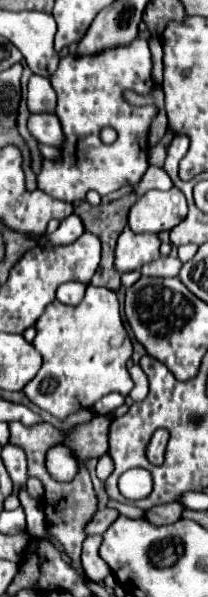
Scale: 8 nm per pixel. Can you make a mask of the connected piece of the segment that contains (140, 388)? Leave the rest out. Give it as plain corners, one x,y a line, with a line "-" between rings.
134,364
130,368
130,376
134,380
134,388
132,388
132,392
128,396
132,400
144,400
146,394
148,394
148,378
146,378
146,374
142,372
142,368
138,364

